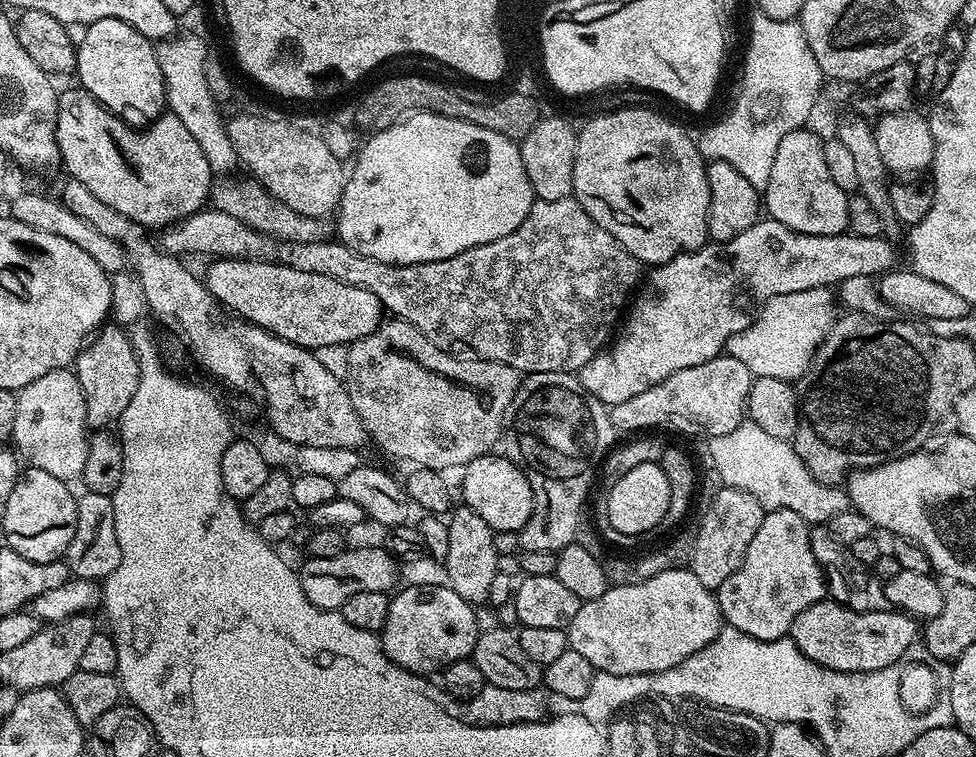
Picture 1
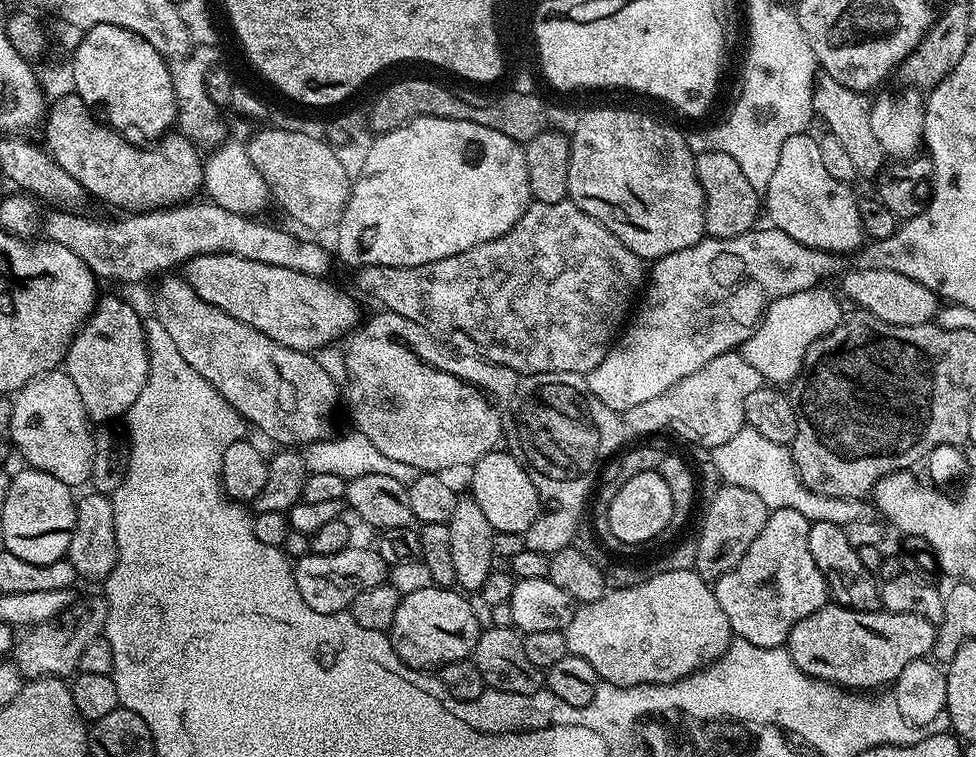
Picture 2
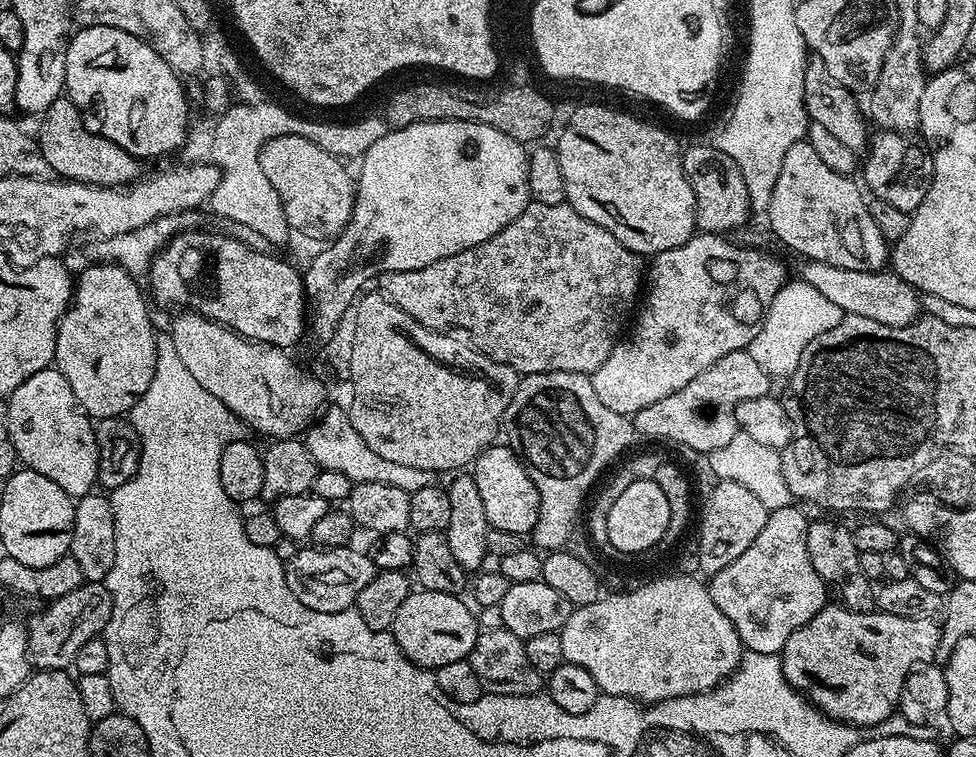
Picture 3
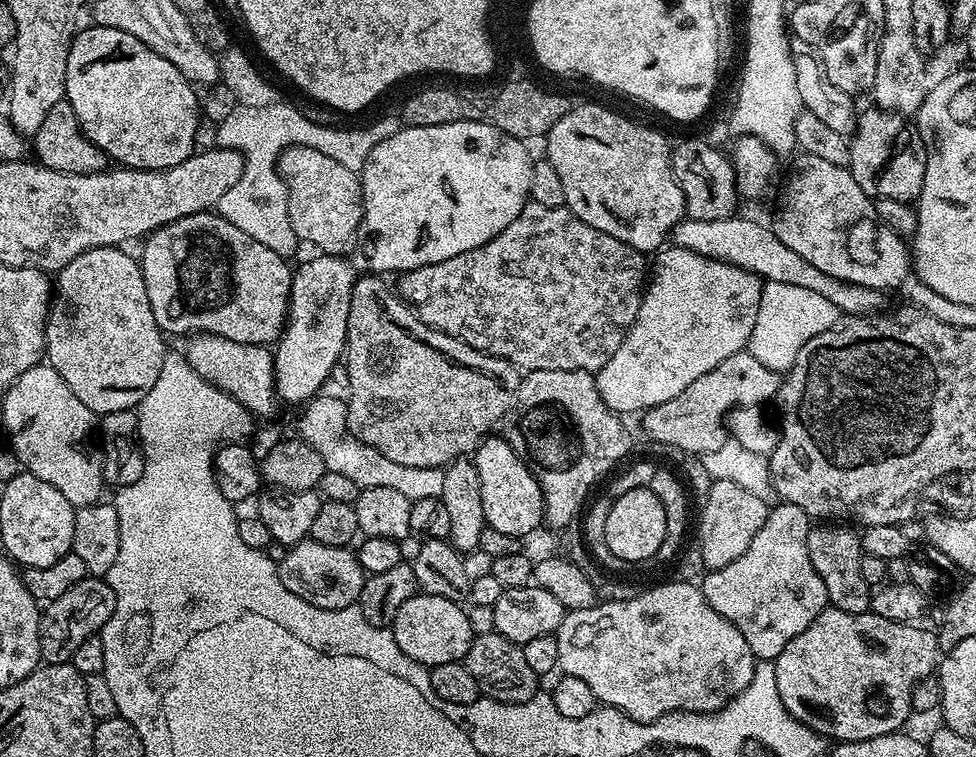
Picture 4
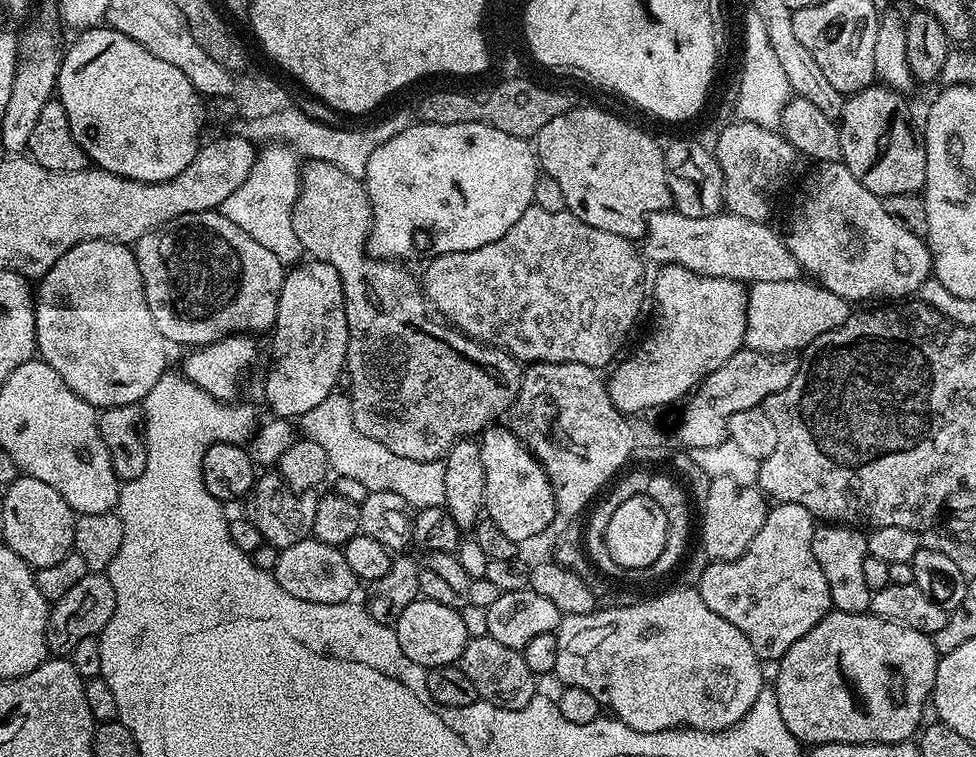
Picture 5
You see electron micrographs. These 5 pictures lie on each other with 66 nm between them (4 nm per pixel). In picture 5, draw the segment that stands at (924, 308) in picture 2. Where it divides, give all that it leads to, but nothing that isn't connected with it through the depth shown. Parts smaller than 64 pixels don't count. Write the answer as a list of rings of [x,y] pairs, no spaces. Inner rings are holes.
[[[675,210],[655,212],[648,217],[644,230],[642,255],[645,261],[652,263],[653,260],[656,266],[681,264],[686,270],[694,270],[703,276],[730,278],[745,286],[758,282],[790,282],[801,279],[802,269],[798,258],[790,254],[781,233],[779,236],[774,229],[768,227],[772,226],[731,214],[686,218]]]

